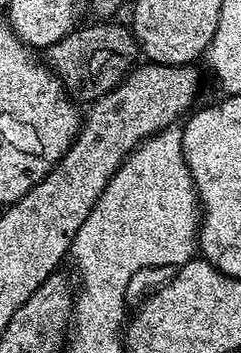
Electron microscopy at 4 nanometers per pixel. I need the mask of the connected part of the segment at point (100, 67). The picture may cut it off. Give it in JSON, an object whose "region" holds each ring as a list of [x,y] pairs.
{"region":[[[93,22],[87,28],[75,27],[60,42],[45,49],[44,56],[50,69],[62,80],[67,92],[75,101],[93,102],[108,94],[130,72],[140,60],[138,39],[129,27],[116,22]]]}

